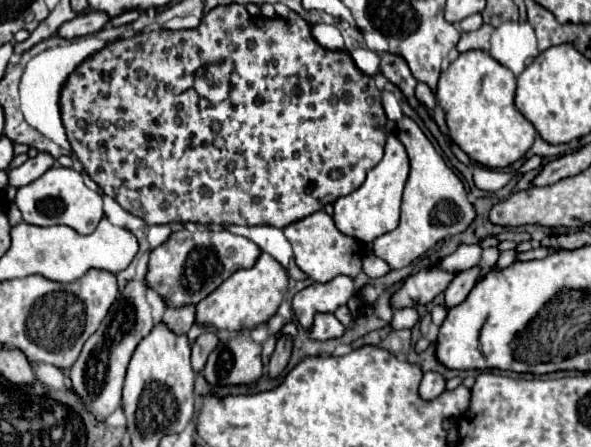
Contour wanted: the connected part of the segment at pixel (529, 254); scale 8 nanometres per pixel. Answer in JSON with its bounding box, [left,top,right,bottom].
[515,239,554,261]

